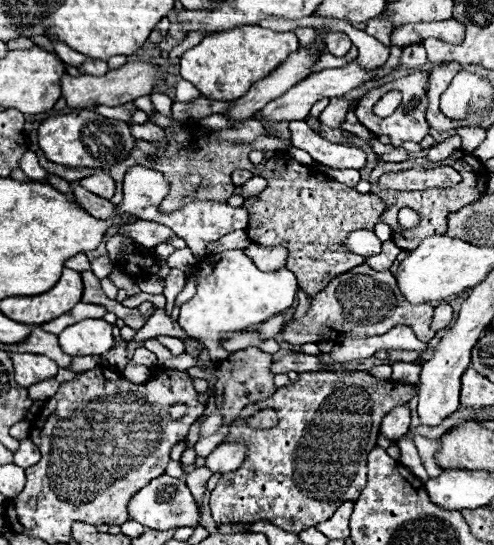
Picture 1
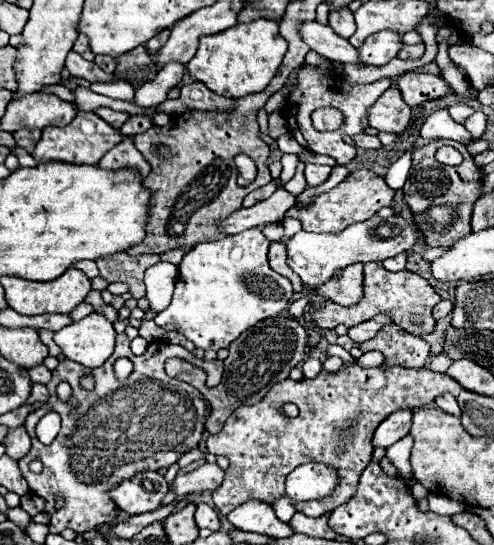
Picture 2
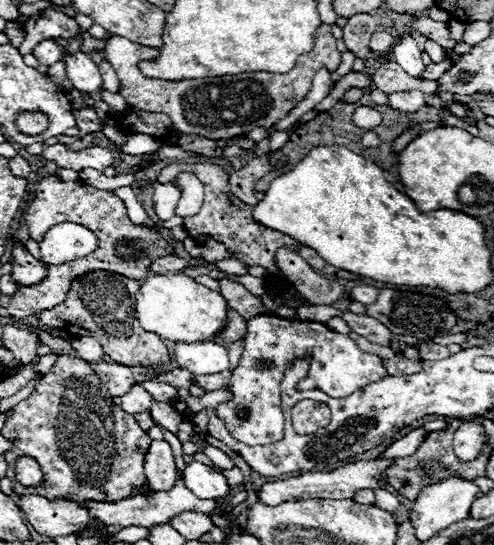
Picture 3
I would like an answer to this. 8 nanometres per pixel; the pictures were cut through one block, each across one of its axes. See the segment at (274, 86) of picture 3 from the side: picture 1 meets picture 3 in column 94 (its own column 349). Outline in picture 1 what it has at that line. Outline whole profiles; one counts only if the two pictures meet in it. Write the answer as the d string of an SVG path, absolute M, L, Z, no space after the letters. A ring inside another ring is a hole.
M330 32L326 36L326 50L334 56L346 56L350 46L352 46L352 42L344 32Z

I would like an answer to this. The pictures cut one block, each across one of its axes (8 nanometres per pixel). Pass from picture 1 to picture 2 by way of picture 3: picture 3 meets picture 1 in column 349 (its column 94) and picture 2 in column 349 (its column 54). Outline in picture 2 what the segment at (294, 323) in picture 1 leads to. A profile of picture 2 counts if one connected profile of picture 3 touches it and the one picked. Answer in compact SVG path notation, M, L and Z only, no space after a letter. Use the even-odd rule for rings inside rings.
M366 262L364 264L364 284L362 286L364 286L362 302L358 302L354 306L344 307L328 300L312 314L312 324L318 326L318 328L330 328L330 330L336 328L338 324L344 324L344 326L352 328L352 326L358 326L362 322L372 320L378 314L388 312L388 316L394 324L402 326L406 332L410 332L414 336L426 336L426 334L434 332L436 320L432 318L432 308L440 302L440 296L418 274L414 274L414 272L388 272L378 262ZM410 314L420 314L422 326L414 326L412 320L410 320Z

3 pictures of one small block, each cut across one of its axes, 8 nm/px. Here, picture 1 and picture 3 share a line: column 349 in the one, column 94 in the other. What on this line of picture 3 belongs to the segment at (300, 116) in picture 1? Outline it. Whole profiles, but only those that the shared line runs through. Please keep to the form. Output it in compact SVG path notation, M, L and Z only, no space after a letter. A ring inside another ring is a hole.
M76 52L72 56L64 54L66 64L66 76L72 82L72 86L80 92L98 92L102 90L102 76L98 72L98 66L82 52Z

